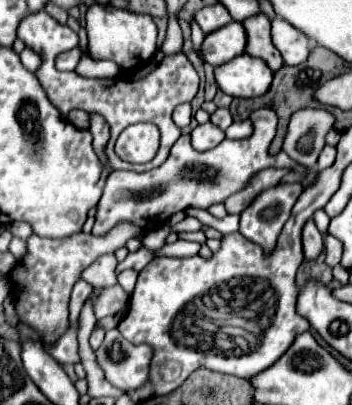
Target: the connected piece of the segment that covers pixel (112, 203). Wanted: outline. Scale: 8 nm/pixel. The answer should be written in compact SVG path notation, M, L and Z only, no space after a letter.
M256 109L250 115L250 121L254 123L254 133L248 139L224 139L218 147L200 153L190 145L190 135L182 135L160 167L146 173L112 171L98 201L96 225L92 233L102 235L120 221L132 221L148 231L150 227L156 227L156 221L158 225L166 223L172 213L186 211L188 207L208 209L214 203L222 203L226 197L240 191L244 183L248 183L250 175L266 167L288 167L296 173L306 169L296 165L284 151L276 155L268 153L278 125L276 113L272 109Z

